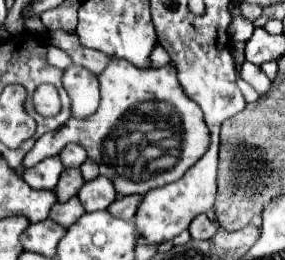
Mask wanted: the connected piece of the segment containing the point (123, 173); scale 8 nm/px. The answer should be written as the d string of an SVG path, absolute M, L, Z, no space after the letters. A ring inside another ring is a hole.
M111 59L109 65L105 67L103 73L97 75L99 79L99 91L101 91L101 103L99 109L89 115L87 119L69 119L59 131L49 131L43 137L37 139L35 147L25 155L23 167L33 167L45 157L59 155L59 151L67 143L77 143L81 145L89 159L99 163L101 175L109 177L117 189L117 195L133 195L133 193L147 193L149 189L163 187L167 183L179 181L189 167L193 167L203 153L207 151L209 145L209 129L203 121L203 111L199 111L197 103L187 97L187 93L181 91L179 79L177 79L177 69L173 63L159 67L159 69L139 69L125 59ZM143 137L157 137L157 147L155 145L145 145Z

